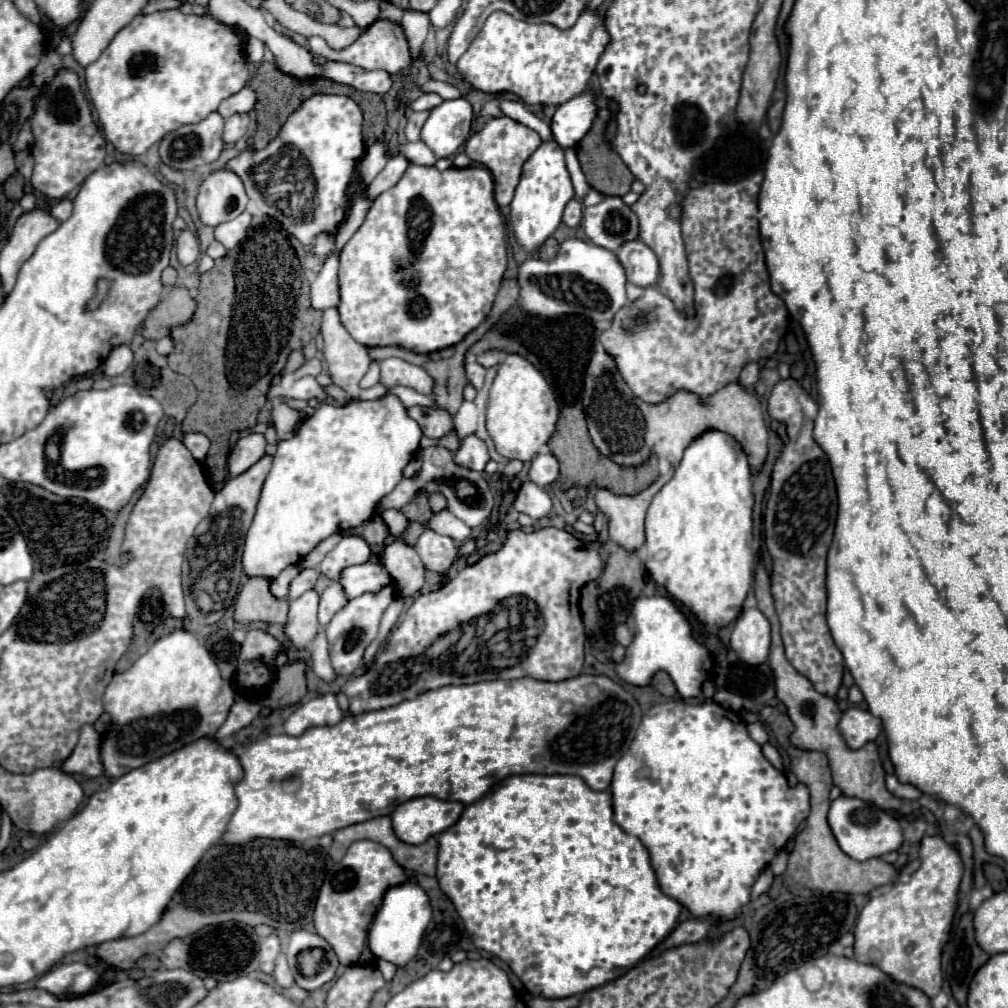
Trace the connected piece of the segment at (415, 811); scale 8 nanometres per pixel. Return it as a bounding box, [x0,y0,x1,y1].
[390,797,462,845]

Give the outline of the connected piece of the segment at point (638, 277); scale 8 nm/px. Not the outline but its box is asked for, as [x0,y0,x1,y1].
[614,239,658,287]

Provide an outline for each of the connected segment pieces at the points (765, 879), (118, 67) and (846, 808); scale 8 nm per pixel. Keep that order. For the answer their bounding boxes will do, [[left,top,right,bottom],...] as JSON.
[[752,867,774,897],[86,11,250,157],[828,795,902,861]]

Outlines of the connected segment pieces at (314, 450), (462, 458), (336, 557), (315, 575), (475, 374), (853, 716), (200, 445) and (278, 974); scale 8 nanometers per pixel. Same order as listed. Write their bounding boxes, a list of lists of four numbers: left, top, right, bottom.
[[242,395,420,581],[454,433,490,471],[320,535,370,579],[290,569,320,599],[466,361,486,389],[840,707,882,749],[182,433,210,461],[272,955,294,989]]

